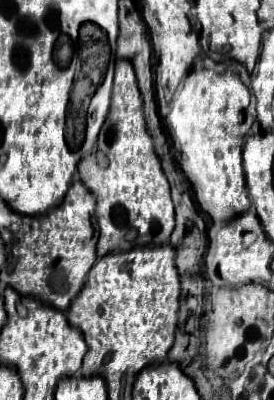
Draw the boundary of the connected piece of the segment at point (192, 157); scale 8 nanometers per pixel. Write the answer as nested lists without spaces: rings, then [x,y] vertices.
[[[229,67],[223,73],[215,73],[211,69],[193,69],[187,75],[187,79],[179,85],[179,91],[173,95],[171,113],[167,117],[167,131],[171,135],[175,151],[179,153],[179,165],[183,169],[183,175],[191,181],[201,211],[217,227],[251,209],[251,199],[247,195],[243,171],[243,143],[255,123],[253,113],[249,113],[249,97],[251,95],[247,87],[241,83],[239,75],[235,75]]]

